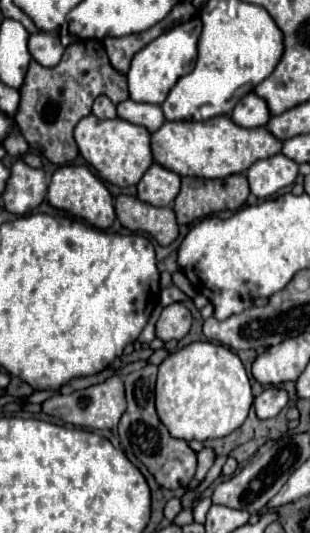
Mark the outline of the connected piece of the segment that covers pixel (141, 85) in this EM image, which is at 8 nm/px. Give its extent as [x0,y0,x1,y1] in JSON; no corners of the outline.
[128,18,202,104]

